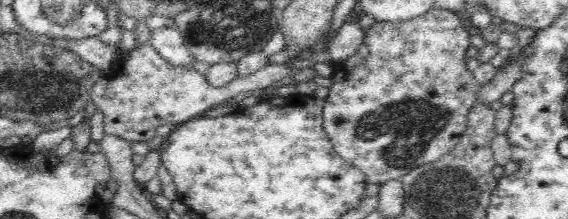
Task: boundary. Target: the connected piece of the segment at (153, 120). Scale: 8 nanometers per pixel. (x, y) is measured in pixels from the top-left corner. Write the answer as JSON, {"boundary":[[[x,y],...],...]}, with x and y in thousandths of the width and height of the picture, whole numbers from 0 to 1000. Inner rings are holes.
{"boundary":[[[261,201],[246,210],[222,265],[210,260],[178,324],[162,406],[162,461],[169,502],[181,511],[183,607],[202,612],[232,662],[273,626],[280,571],[305,584],[394,461],[417,457],[449,411],[460,416],[498,352],[514,352],[526,320],[509,306],[509,283],[474,292],[435,352],[415,352],[389,397],[375,397],[345,315],[333,297],[305,306]]]}

